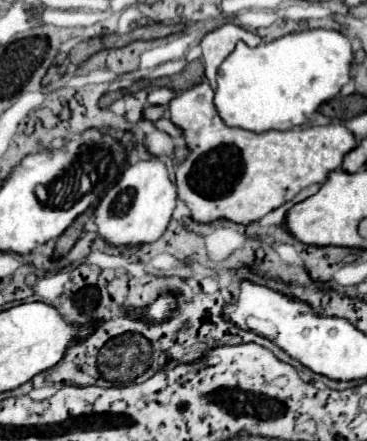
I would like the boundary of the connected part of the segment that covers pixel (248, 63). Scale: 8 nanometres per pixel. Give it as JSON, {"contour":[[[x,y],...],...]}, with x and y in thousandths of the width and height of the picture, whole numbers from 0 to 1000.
{"contour":[[[902,66],[793,75],[700,107],[651,98],[597,152],[580,234],[624,288],[689,302],[820,288],[837,261],[864,256],[875,234],[907,224],[924,202],[956,184],[956,143],[956,93]]]}

